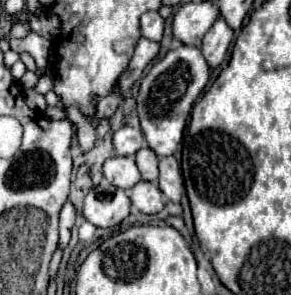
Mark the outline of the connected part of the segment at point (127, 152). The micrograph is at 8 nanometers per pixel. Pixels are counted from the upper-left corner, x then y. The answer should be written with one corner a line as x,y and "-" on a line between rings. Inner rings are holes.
123,126
113,134
113,148
117,156
135,156
143,142
143,132
131,126

